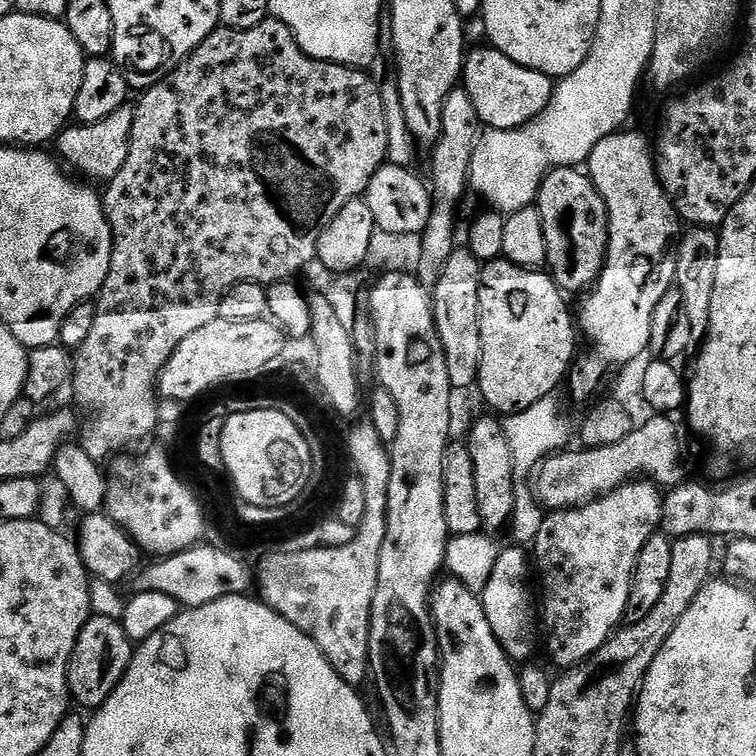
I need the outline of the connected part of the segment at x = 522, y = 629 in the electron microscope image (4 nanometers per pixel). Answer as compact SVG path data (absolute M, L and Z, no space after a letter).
M520 546L505 547L501 551L498 562L494 562L494 574L490 574L490 582L486 582L482 593L482 603L486 610L486 618L490 622L490 630L498 638L504 653L513 662L528 662L533 658L532 651L538 644L538 628L532 625L534 620L534 596L528 593L528 572L530 576L530 556Z

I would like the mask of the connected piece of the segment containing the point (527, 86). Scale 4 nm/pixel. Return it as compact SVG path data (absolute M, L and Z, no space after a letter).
M476 46L465 55L462 86L478 110L478 118L485 129L514 130L538 118L552 97L553 77L530 70L491 46Z

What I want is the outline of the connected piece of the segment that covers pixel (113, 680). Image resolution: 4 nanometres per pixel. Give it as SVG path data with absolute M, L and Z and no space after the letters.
M93 615L82 626L82 634L78 634L78 642L74 646L74 654L68 667L68 695L87 710L100 708L110 698L118 682L126 674L132 661L133 641L129 640L126 630L119 620Z

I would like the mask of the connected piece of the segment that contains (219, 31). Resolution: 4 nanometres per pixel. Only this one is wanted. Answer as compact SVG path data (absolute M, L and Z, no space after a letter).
M269 18L250 30L217 27L187 60L183 60L167 78L147 89L140 101L135 101L130 154L126 154L122 170L118 170L118 174L107 181L105 188L108 189L102 192L104 213L112 231L110 274L106 274L106 282L94 300L94 327L86 342L74 349L72 357L70 393L76 399L75 407L88 415L88 421L85 424L83 421L79 429L78 443L92 460L104 462L117 454L127 453L131 444L146 439L152 431L157 430L160 404L158 381L166 362L170 362L170 354L182 346L182 338L190 338L194 330L202 330L202 326L210 326L210 322L220 319L222 298L234 285L254 282L267 286L292 280L295 272L302 271L308 263L316 260L320 232L331 222L334 214L338 214L346 202L367 193L370 178L374 178L390 155L390 133L386 126L386 106L382 106L380 84L372 81L368 75L362 68L347 68L345 64L331 64L310 58L300 49L286 22Z

